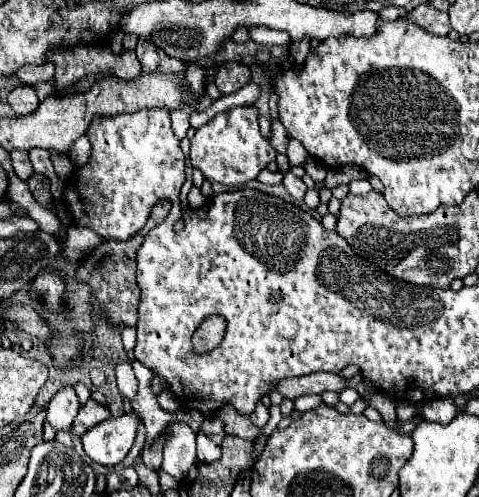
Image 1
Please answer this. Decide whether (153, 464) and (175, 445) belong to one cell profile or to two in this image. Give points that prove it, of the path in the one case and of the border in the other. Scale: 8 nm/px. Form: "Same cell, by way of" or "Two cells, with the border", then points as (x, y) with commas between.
Two cells, with the border (161, 469), (163, 460), (163, 433)

